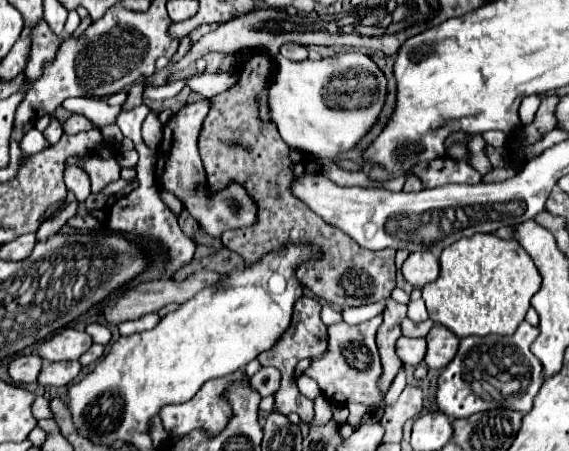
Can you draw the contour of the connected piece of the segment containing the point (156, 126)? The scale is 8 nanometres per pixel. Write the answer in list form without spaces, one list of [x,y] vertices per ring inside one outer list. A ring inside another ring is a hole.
[[[151,111],[142,124],[142,139],[146,145],[155,151],[157,145],[161,143],[161,133],[163,133],[163,125],[161,125],[157,113]]]

